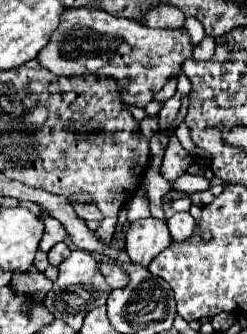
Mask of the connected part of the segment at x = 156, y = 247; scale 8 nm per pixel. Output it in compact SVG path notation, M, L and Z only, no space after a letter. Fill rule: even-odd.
M155 218L137 220L127 230L127 254L131 262L149 266L155 256L171 246L171 234L165 222Z

